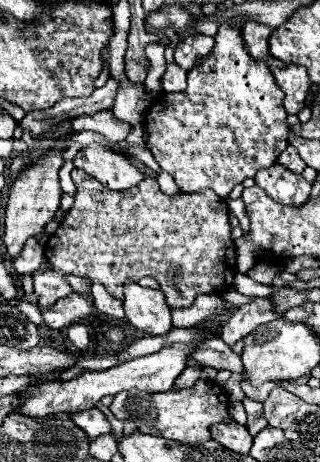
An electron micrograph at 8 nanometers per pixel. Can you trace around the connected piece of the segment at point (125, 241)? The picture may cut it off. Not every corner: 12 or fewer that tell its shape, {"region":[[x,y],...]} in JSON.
{"region":[[79,169],[33,275],[69,275],[117,299],[149,275],[171,309],[235,277],[229,207],[155,177],[111,191]]}

